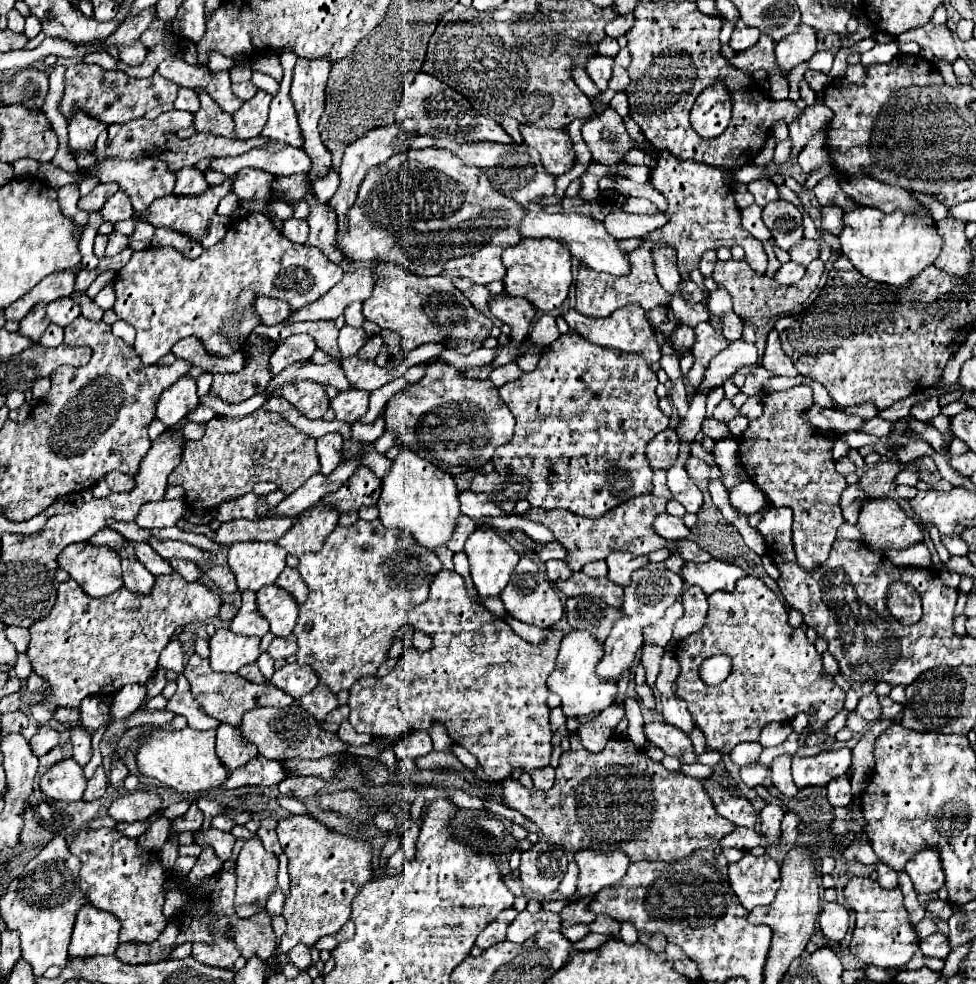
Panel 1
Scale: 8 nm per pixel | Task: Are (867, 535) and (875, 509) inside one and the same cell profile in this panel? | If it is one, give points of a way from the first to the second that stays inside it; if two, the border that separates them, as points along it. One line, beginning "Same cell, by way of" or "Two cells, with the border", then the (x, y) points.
Same cell, by way of (872, 522)

